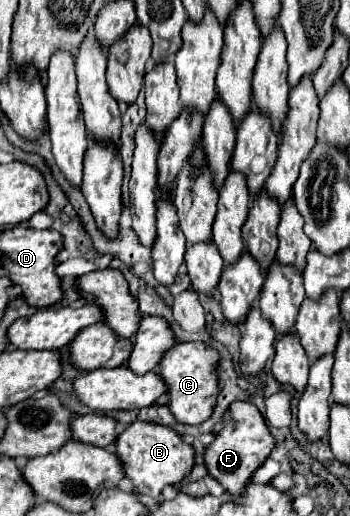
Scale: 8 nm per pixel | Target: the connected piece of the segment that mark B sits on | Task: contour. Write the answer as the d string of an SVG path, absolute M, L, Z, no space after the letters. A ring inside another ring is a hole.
M133 422L115 440L115 454L123 464L125 476L133 482L135 492L157 498L167 484L179 484L193 468L193 448L183 444L179 434L167 426L151 422Z

